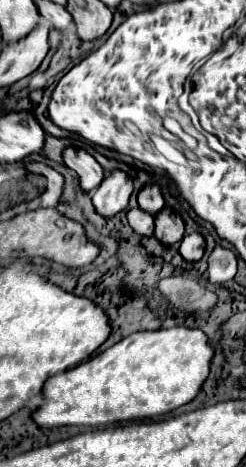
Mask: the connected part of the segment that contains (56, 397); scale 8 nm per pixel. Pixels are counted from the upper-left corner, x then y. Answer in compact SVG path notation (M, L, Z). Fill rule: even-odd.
M172 327L172 329L156 329L156 331L138 331L138 333L132 333L128 335L126 339L122 339L120 343L112 345L110 349L106 349L104 353L88 359L86 363L80 363L78 367L74 369L68 369L64 373L58 373L58 375L52 375L46 383L44 383L44 389L42 389L42 403L32 411L32 419L34 423L40 427L40 429L52 429L52 427L104 427L104 425L112 425L112 423L128 423L128 421L138 421L138 419L152 419L152 417L158 417L158 415L166 415L186 403L190 403L202 383L206 381L208 373L210 373L210 359L212 359L212 347L208 345L208 337L200 331L200 329L188 329L188 327Z

